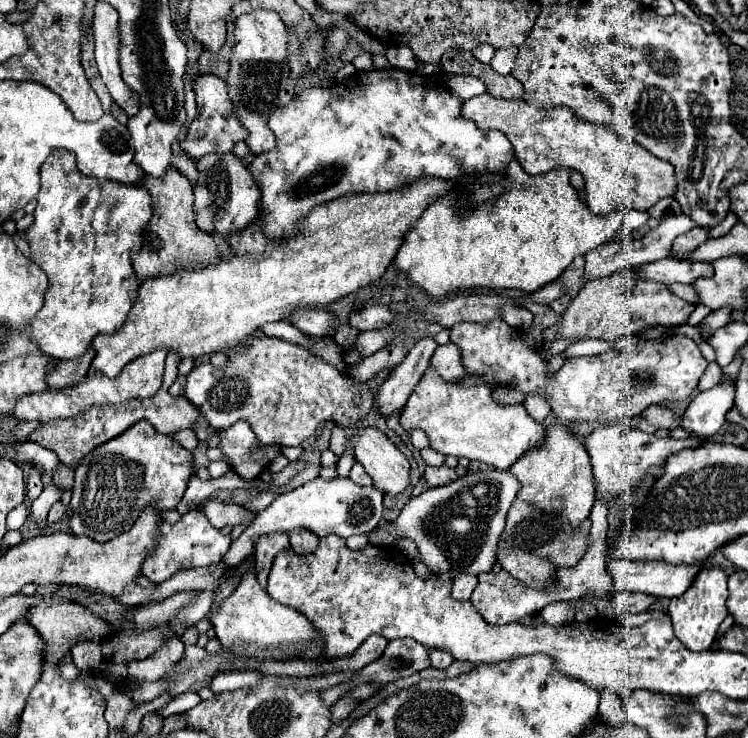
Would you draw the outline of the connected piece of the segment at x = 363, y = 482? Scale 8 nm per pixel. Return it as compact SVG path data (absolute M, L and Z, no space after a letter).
M355 462L355 466L351 468L351 474L349 474L349 478L351 478L355 484L359 484L359 486L369 486L369 484L371 484L371 478L369 478L369 474L365 472L365 468L363 468L359 462Z

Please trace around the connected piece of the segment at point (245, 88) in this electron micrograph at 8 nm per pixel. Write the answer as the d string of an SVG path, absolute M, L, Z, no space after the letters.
M253 10L235 20L235 46L227 76L229 98L237 110L239 122L249 132L245 144L253 154L275 148L275 136L267 128L269 116L293 98L295 82L289 80L287 66L287 26L273 10Z

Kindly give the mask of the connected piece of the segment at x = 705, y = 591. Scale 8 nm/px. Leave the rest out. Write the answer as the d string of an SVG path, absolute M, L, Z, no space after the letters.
M703 568L695 578L689 590L681 596L675 596L669 604L669 616L673 622L675 636L695 652L709 650L713 638L717 638L717 630L727 616L727 574L721 568Z

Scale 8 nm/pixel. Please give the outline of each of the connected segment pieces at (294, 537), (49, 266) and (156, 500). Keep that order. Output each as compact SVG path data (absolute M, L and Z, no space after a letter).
M295 530L291 534L291 548L295 554L311 554L317 548L319 538L309 530Z
M57 148L41 166L41 190L37 194L35 222L27 228L33 262L47 274L49 288L43 308L31 318L27 334L39 350L57 360L85 354L97 334L113 334L127 318L139 282L131 268L129 254L141 246L141 232L151 220L151 196L143 186L125 186L113 180L83 176L75 164L75 154Z
M137 422L125 434L91 450L75 468L69 528L75 536L107 542L129 530L135 518L151 506L159 512L175 510L193 474L193 456L171 436L159 434L149 422Z

